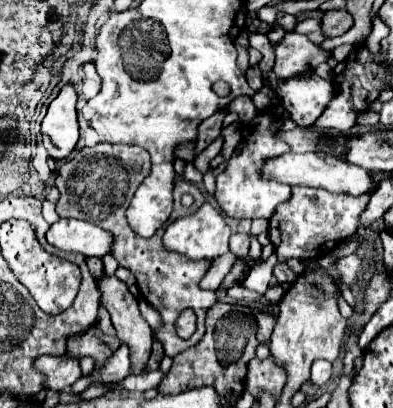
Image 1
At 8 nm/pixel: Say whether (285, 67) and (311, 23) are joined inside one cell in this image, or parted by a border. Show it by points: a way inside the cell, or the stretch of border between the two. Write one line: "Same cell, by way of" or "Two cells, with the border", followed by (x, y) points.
Two cells, with the border (295, 31), (299, 32), (300, 34), (306, 34), (306, 36), (310, 37), (310, 40), (313, 40), (316, 44), (319, 45)

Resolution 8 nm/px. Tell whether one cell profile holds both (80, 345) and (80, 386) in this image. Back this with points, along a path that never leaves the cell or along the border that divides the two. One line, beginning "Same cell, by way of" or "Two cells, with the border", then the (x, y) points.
Two cells, with the border (95, 366), (101, 366), (102, 364), (104, 364), (104, 362), (106, 362), (106, 360), (108, 360), (108, 358), (112, 356), (113, 351)

